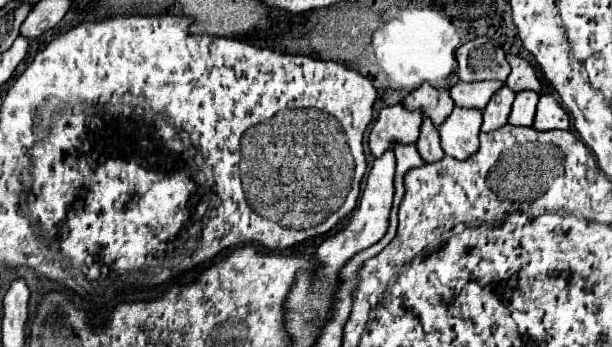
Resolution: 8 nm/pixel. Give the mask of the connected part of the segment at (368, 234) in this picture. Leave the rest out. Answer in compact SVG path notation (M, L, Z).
M390 146L380 158L374 160L372 170L370 170L370 174L366 178L366 186L364 186L362 196L360 196L360 202L352 210L352 214L348 216L348 220L342 224L342 228L336 234L332 234L330 238L326 238L318 246L314 258L318 262L322 262L322 266L324 266L318 272L320 280L330 280L330 276L340 276L340 270L346 266L346 262L350 258L354 258L358 252L374 246L386 234L388 216L390 216L390 208L392 208L392 196L394 196L394 164L396 164L394 148Z

